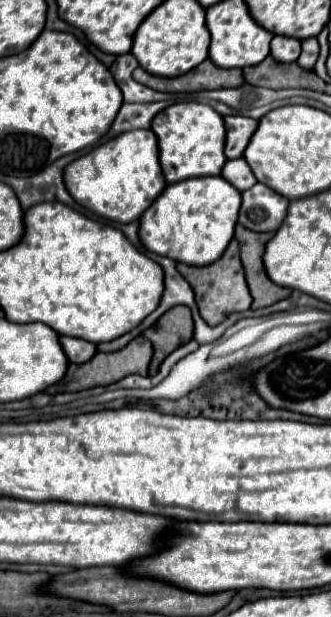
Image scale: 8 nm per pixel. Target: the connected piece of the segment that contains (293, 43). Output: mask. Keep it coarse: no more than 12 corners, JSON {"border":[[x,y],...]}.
{"border":[[274,37],[270,55],[276,61],[292,63],[300,55],[300,41]]}

